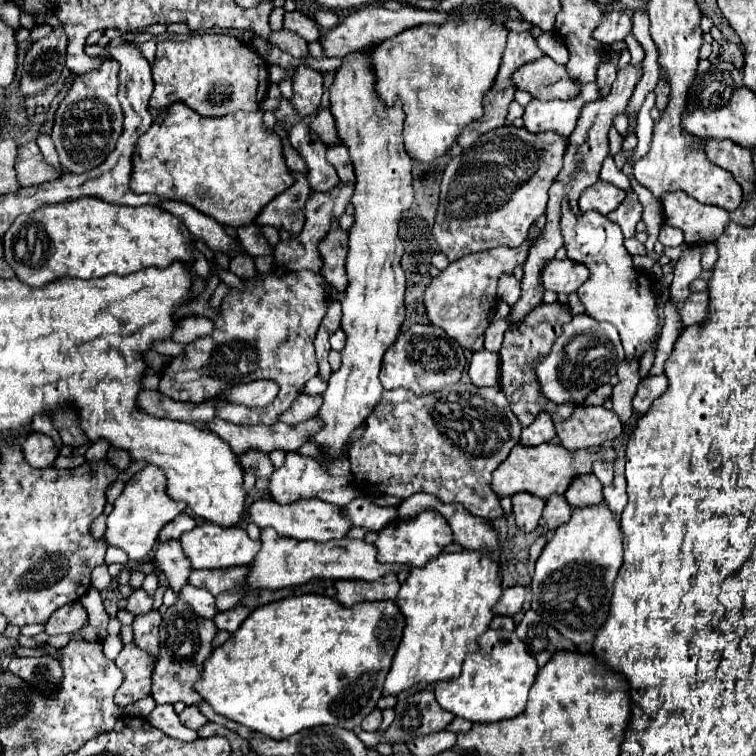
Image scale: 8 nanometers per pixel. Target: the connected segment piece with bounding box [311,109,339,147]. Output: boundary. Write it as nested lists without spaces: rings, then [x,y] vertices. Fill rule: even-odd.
[[[329,109],[317,113],[315,121],[311,123],[311,129],[321,137],[321,141],[323,141],[327,147],[331,147],[331,145],[335,145],[335,141],[339,141],[339,139],[337,139],[337,129],[335,129],[335,119],[331,117]]]

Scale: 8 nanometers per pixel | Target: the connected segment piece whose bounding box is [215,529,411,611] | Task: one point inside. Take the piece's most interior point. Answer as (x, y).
(281, 562)

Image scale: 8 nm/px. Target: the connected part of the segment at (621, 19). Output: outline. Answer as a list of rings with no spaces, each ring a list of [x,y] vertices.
[[[611,11],[607,17],[603,17],[599,29],[593,31],[593,37],[601,41],[603,45],[611,45],[615,41],[623,41],[633,29],[631,17],[623,11]]]

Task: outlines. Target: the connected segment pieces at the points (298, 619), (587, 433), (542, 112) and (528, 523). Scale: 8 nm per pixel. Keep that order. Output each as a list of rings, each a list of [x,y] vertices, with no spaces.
[[[301,595],[301,597],[287,597],[281,601],[273,601],[269,605],[257,607],[251,611],[251,615],[243,621],[243,625],[231,635],[231,639],[227,643],[223,643],[221,647],[213,649],[213,655],[205,661],[203,665],[203,673],[201,679],[193,685],[195,691],[213,707],[215,713],[237,721],[241,725],[247,725],[253,731],[259,731],[267,737],[273,739],[285,739],[289,735],[299,733],[301,729],[309,729],[309,727],[317,727],[317,725],[335,725],[335,727],[343,727],[343,729],[355,729],[361,725],[361,721],[375,709],[379,697],[381,697],[381,689],[383,689],[383,681],[389,673],[391,667],[391,659],[395,655],[395,649],[399,647],[399,641],[403,637],[403,625],[405,625],[405,617],[397,605],[397,601],[363,601],[359,605],[353,607],[343,607],[341,603],[337,603],[331,597],[325,595]]]
[[[577,405],[567,421],[557,427],[557,437],[567,449],[595,447],[605,441],[613,441],[621,435],[623,425],[615,411],[605,407],[583,407]]]
[[[583,85],[579,97],[569,99],[569,101],[539,101],[531,99],[529,105],[525,107],[525,127],[531,133],[543,133],[543,131],[555,131],[563,137],[569,137],[571,131],[575,129],[577,115],[581,107],[589,101],[599,99],[601,89],[597,85]]]
[[[515,493],[511,501],[513,501],[513,515],[515,515],[519,529],[533,531],[539,525],[539,519],[545,507],[545,499],[535,497],[531,493]]]

